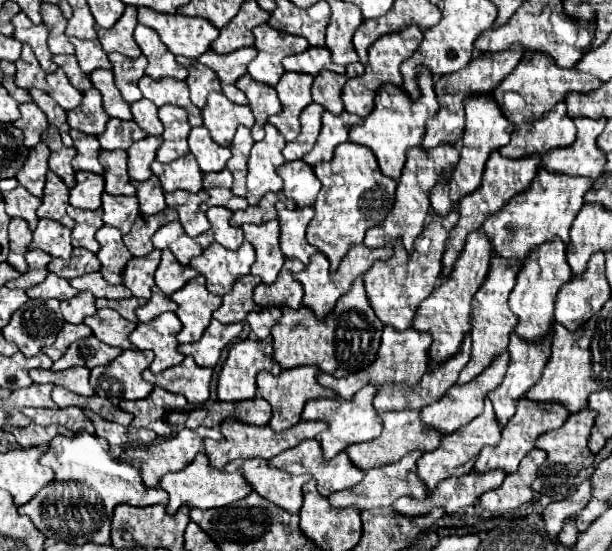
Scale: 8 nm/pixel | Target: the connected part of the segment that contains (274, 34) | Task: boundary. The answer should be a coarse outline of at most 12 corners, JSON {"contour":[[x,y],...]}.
{"contour":[[261,24],[255,32],[253,80],[275,86],[283,58],[309,48],[301,36]]}

